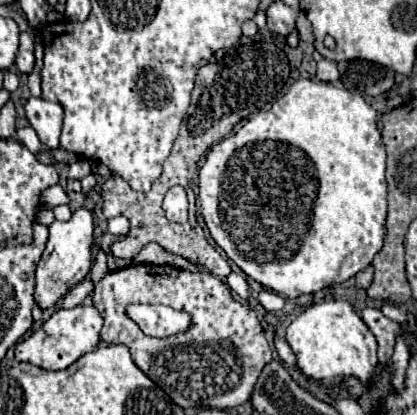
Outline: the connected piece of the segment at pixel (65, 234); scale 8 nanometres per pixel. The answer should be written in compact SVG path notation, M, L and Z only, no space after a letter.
M78 208L68 222L52 222L50 236L46 242L46 250L36 268L36 286L34 286L34 302L42 310L54 306L60 298L64 298L78 282L86 278L92 266L92 242L94 242L94 220L86 208Z

